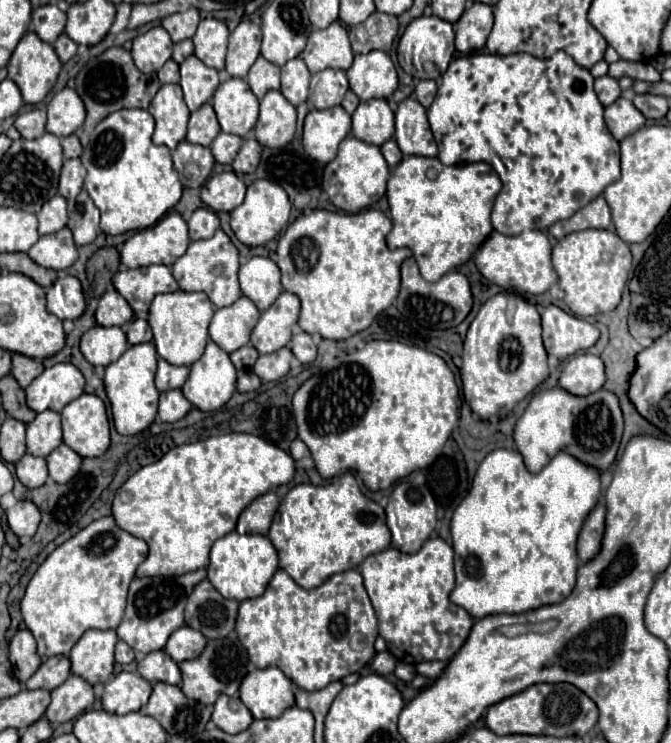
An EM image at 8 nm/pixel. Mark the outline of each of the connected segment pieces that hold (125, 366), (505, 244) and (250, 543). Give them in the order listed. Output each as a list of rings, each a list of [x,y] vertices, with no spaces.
[[[142,343],[128,347],[128,351],[118,361],[106,367],[104,387],[110,399],[114,427],[120,435],[136,435],[148,429],[156,417],[156,407],[158,407],[158,389],[154,387],[156,361],[158,353],[154,343]]]
[[[492,231],[490,237],[482,243],[482,247],[476,251],[474,263],[476,263],[478,271],[490,283],[496,283],[506,291],[540,295],[558,281],[558,275],[550,261],[550,253],[552,253],[552,245],[542,231],[526,231],[526,233],[514,235],[514,237]]]
[[[236,531],[220,537],[210,551],[208,581],[222,593],[236,601],[260,597],[278,569],[278,553],[266,535],[238,535]]]

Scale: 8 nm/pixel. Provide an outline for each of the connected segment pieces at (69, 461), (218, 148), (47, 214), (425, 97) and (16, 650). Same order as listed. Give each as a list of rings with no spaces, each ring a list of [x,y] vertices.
[[[60,445],[56,447],[48,457],[46,457],[46,463],[48,463],[48,473],[50,477],[56,481],[56,483],[66,483],[70,481],[80,465],[82,465],[82,457],[78,453],[74,453],[68,445]]]
[[[218,133],[218,137],[212,141],[210,151],[214,153],[214,159],[222,165],[232,163],[234,157],[238,155],[238,149],[242,147],[242,137],[232,135],[232,133]]]
[[[52,197],[42,205],[42,211],[38,213],[38,233],[40,235],[50,235],[66,227],[68,215],[66,215],[66,201],[64,197]]]
[[[418,81],[414,97],[420,101],[422,107],[428,109],[436,97],[436,81]]]
[[[20,629],[12,641],[10,641],[10,663],[14,669],[14,677],[20,681],[20,685],[26,683],[28,677],[32,677],[40,665],[40,657],[36,655],[36,641],[28,629]]]

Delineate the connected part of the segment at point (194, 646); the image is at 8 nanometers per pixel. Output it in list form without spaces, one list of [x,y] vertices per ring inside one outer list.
[[[184,625],[170,635],[164,651],[170,653],[174,661],[182,663],[182,661],[200,657],[204,647],[206,647],[206,637],[202,637],[202,633],[198,633],[196,629],[190,629],[188,625]]]

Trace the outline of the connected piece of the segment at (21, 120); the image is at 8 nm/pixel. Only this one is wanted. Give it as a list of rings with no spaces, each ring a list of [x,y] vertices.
[[[32,109],[28,113],[22,113],[16,117],[14,127],[20,131],[24,139],[36,139],[42,137],[46,125],[46,109]]]

